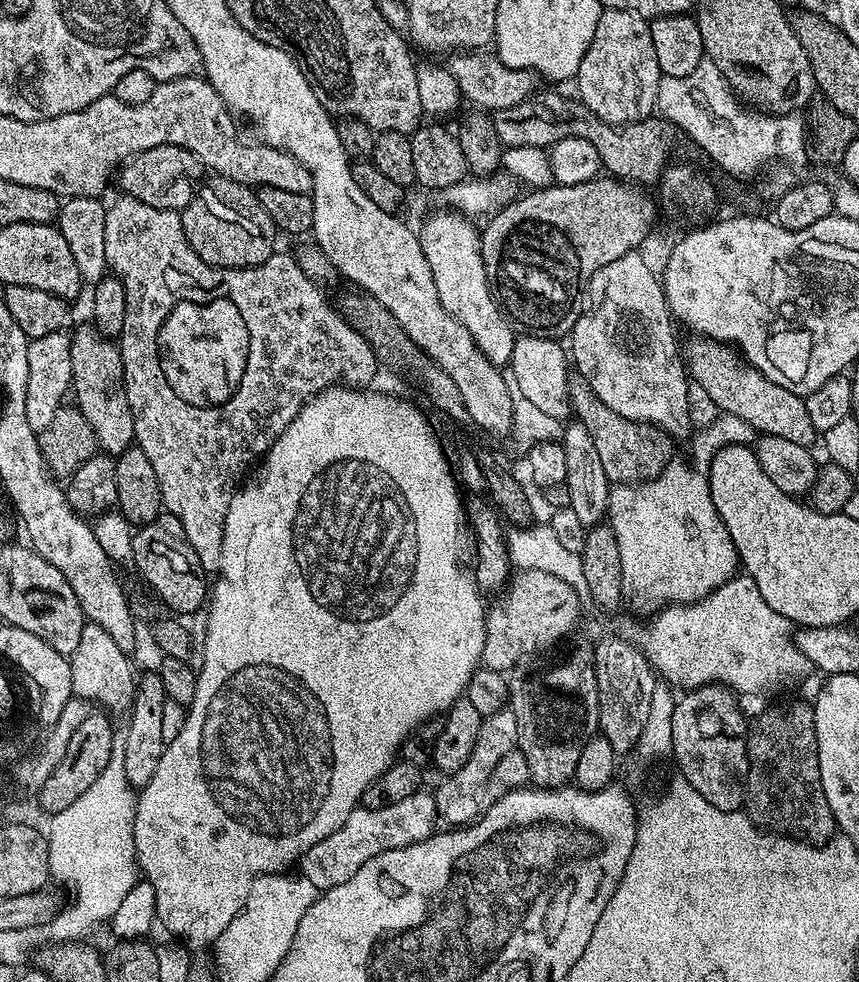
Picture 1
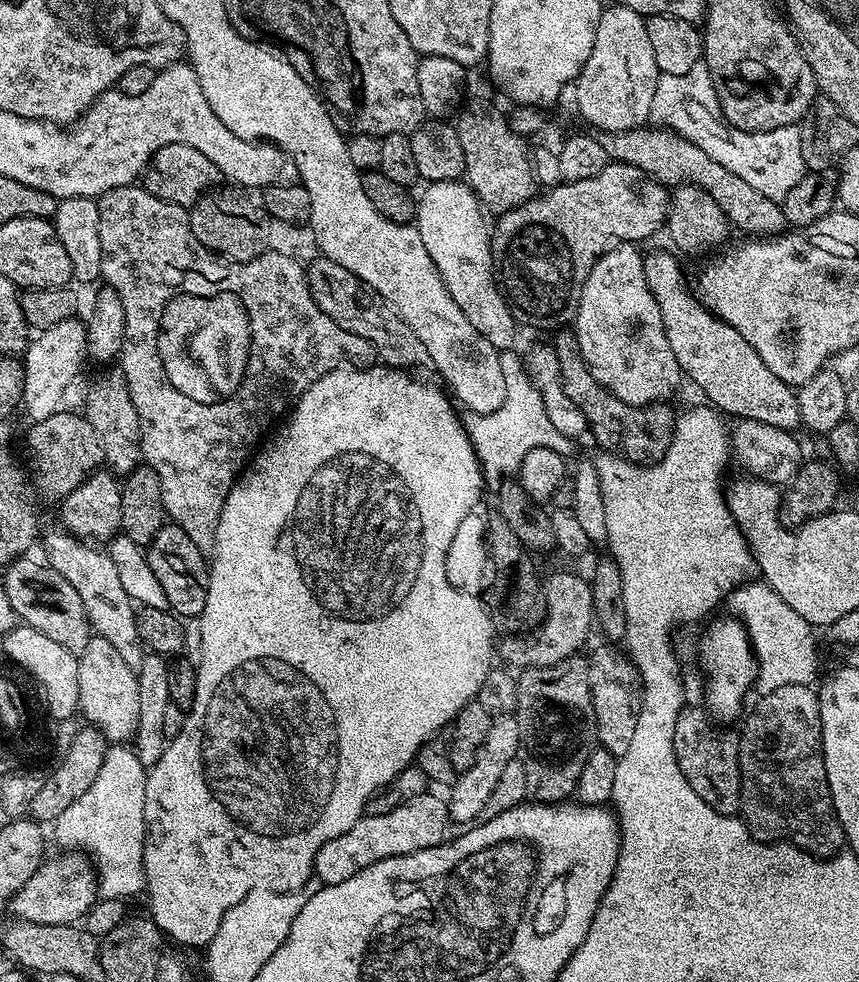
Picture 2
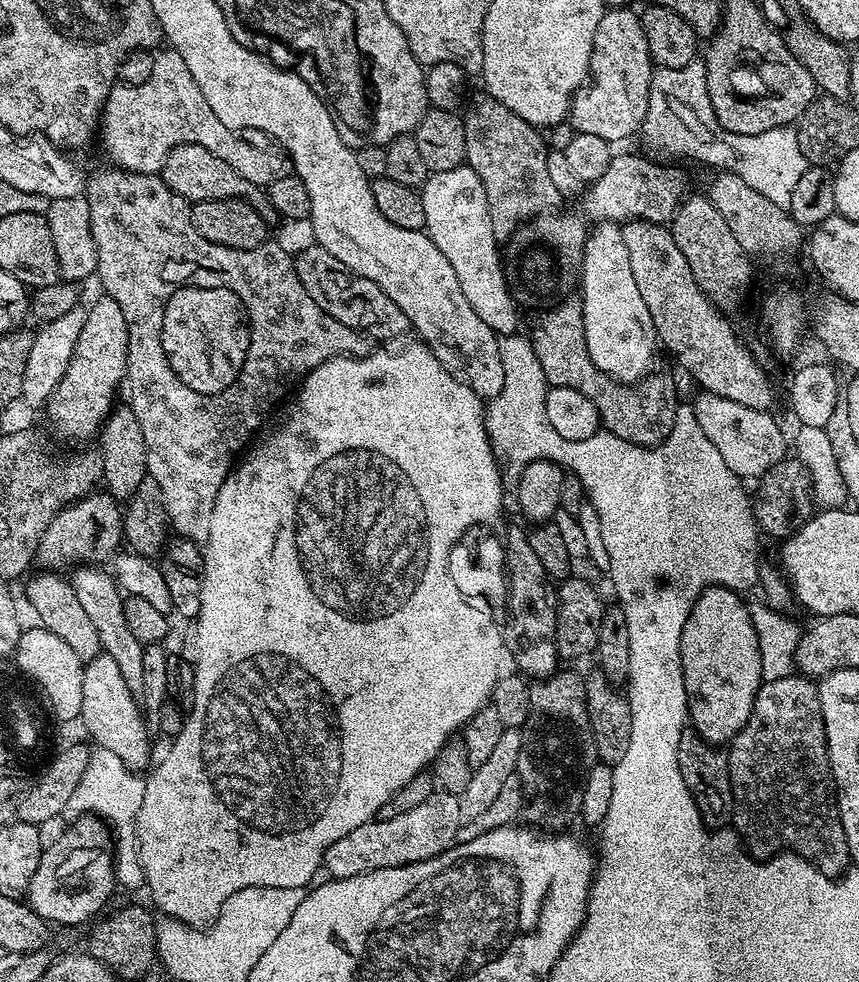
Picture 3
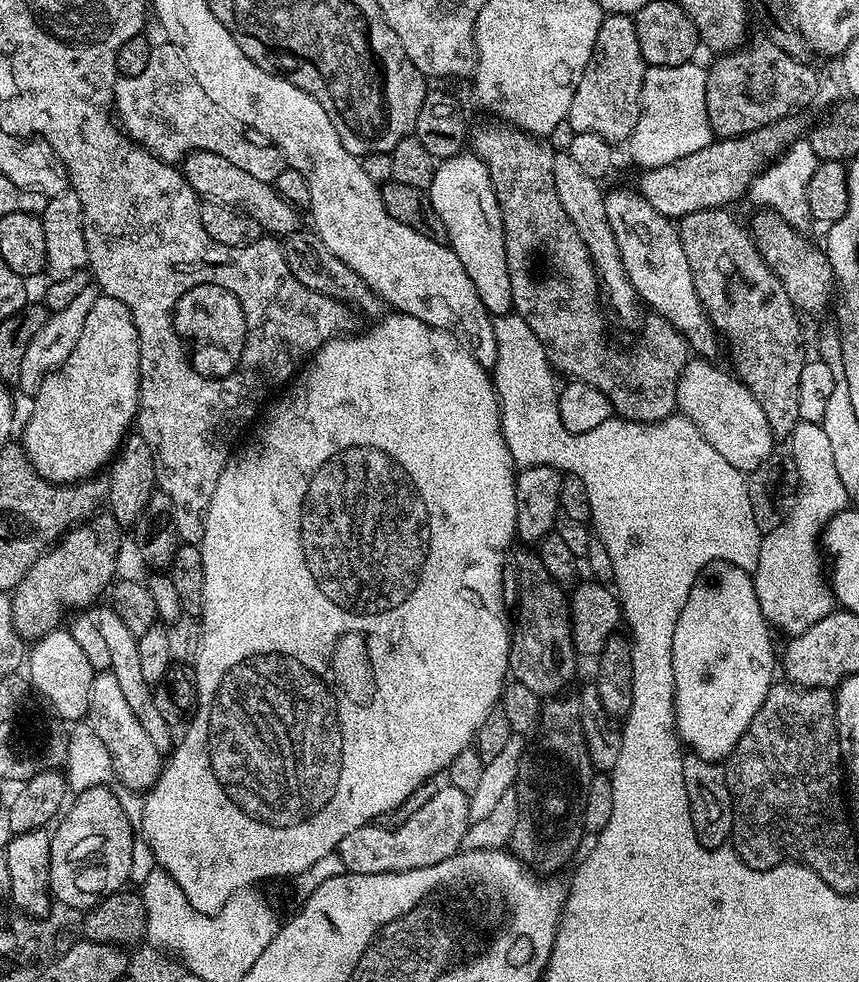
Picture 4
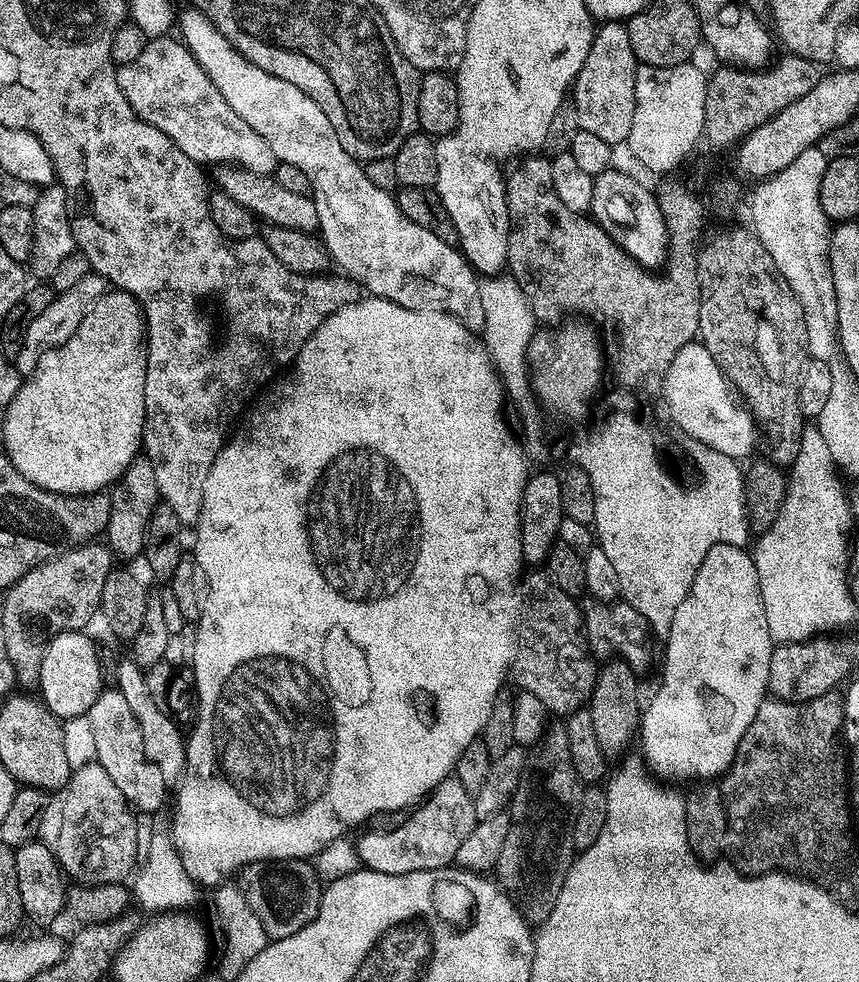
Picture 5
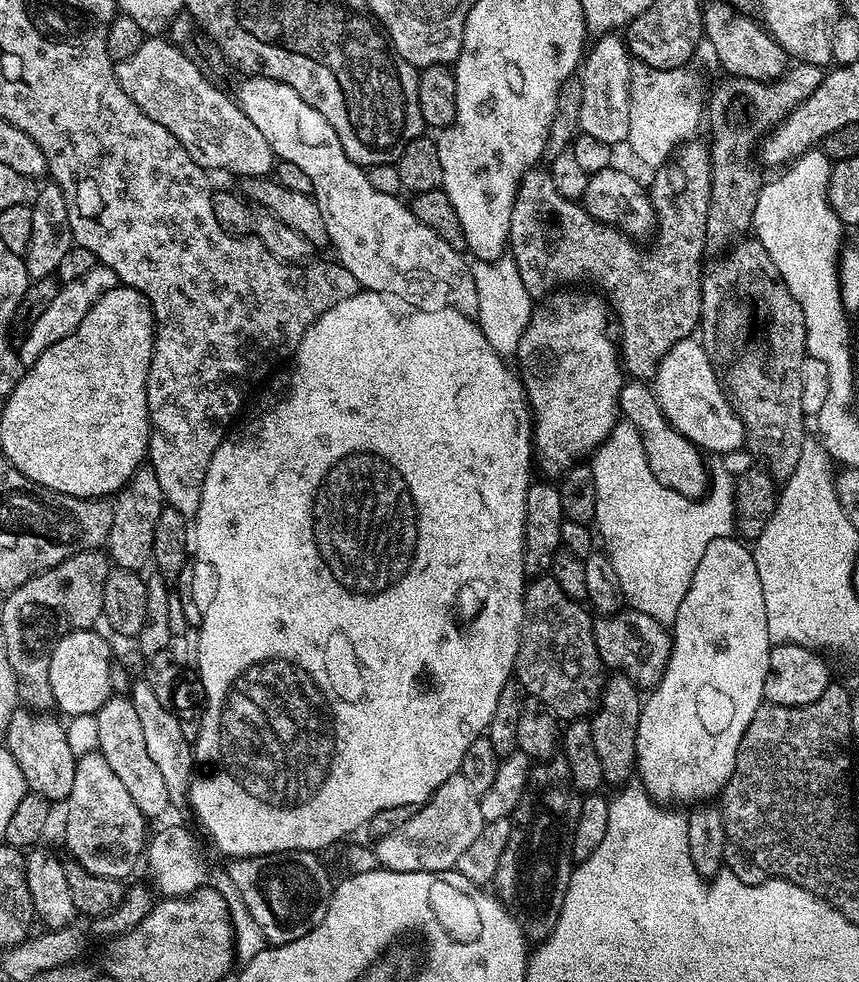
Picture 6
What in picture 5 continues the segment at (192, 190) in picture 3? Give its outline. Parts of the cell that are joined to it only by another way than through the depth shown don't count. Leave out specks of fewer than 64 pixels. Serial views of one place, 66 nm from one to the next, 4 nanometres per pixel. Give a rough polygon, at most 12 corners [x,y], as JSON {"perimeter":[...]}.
{"perimeter":[[236,164],[210,176],[226,198],[273,228],[317,231],[311,195]]}

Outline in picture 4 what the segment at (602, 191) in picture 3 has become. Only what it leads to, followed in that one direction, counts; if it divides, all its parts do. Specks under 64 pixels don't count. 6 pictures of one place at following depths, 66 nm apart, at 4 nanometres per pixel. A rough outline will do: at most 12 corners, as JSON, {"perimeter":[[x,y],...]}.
{"perimeter":[[792,118],[645,168],[658,214],[724,208],[797,139]]}

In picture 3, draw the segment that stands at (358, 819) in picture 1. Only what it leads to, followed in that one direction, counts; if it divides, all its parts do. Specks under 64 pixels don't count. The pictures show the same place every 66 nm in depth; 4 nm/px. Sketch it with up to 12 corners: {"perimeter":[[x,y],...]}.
{"perimeter":[[434,791],[326,850],[341,880],[434,858],[457,843],[460,796]]}

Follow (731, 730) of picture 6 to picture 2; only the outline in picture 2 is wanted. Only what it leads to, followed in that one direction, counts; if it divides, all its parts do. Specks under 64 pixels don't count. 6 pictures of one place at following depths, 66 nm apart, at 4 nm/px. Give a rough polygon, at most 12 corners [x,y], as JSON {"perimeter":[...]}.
{"perimeter":[[739,620],[700,640],[703,703],[720,722],[745,711],[756,656]]}

